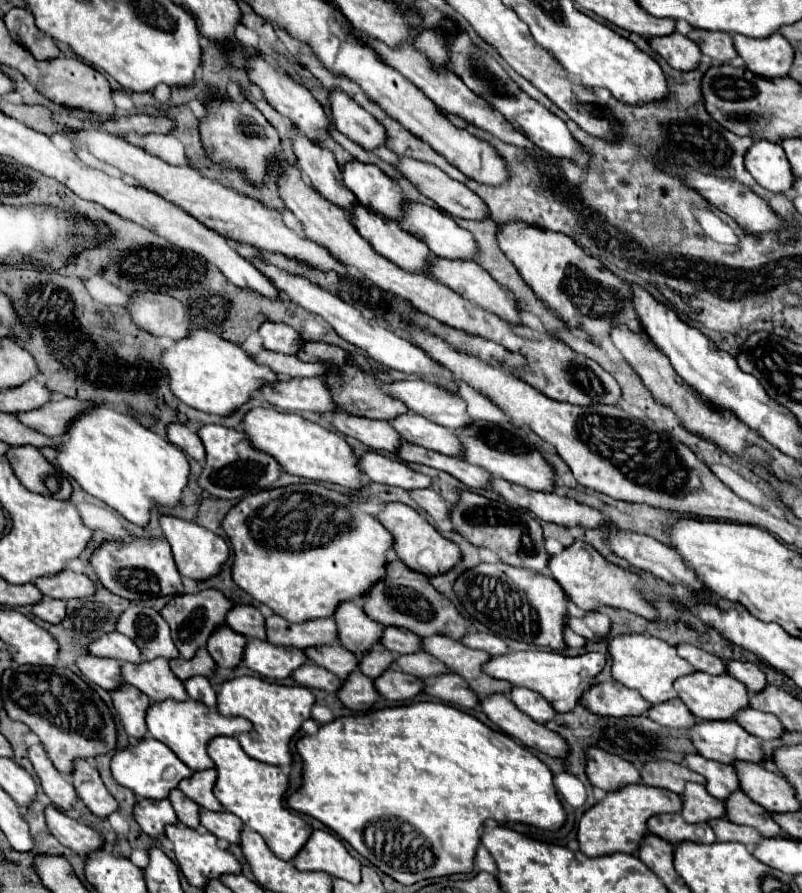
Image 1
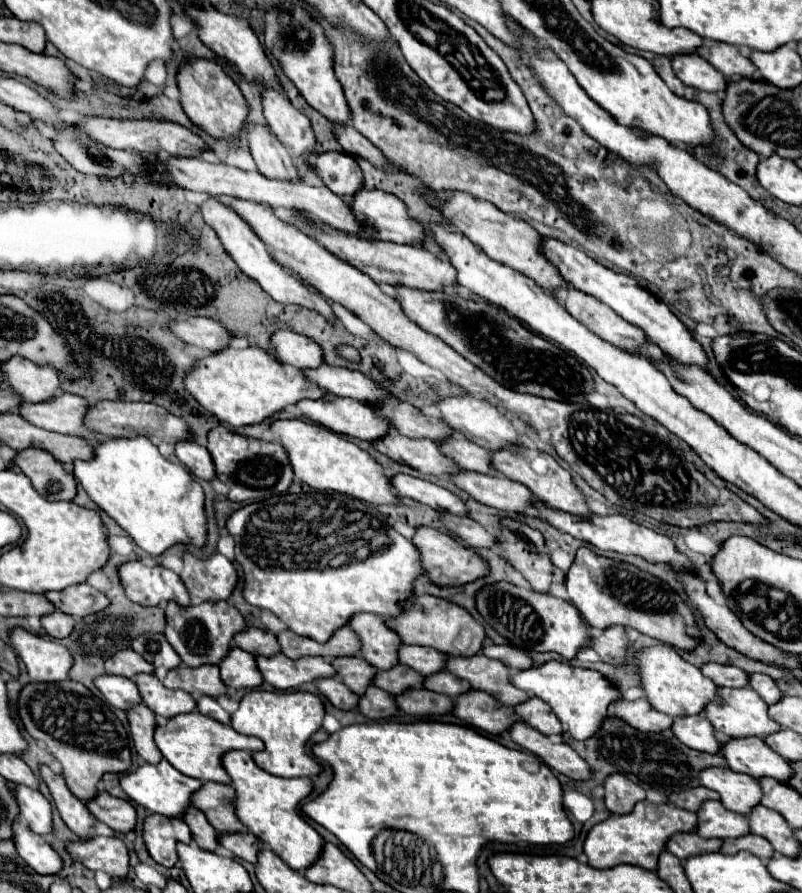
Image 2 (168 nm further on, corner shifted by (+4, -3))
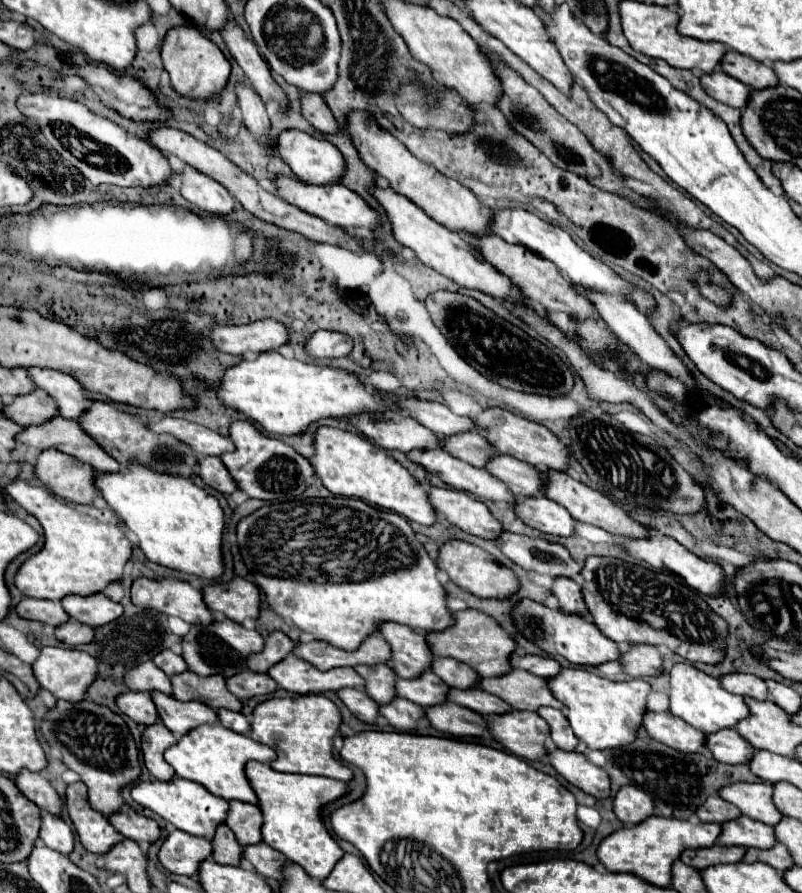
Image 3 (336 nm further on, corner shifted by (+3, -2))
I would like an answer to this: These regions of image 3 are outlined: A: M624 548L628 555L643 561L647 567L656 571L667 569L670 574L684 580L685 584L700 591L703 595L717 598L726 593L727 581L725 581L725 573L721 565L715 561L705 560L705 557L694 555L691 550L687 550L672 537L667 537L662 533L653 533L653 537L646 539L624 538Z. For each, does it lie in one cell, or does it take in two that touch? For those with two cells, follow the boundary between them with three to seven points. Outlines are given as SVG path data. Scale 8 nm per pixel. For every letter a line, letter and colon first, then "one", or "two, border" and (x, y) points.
A: one

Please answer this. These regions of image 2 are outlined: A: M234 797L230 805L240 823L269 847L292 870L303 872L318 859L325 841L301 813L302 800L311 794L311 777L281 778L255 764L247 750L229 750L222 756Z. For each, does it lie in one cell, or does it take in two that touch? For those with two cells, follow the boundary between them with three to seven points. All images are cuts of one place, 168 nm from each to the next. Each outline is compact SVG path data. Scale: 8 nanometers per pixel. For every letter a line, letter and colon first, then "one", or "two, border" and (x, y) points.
A: one

